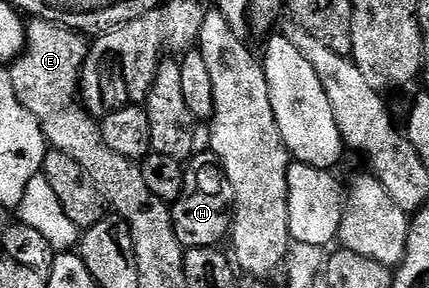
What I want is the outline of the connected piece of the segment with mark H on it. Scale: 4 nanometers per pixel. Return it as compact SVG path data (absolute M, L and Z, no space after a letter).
M209 149L199 150L185 164L184 185L180 189L180 197L170 203L172 229L176 231L176 241L180 241L183 249L187 247L218 247L221 239L230 234L232 222L232 204L234 194L232 185L220 165L214 152Z

